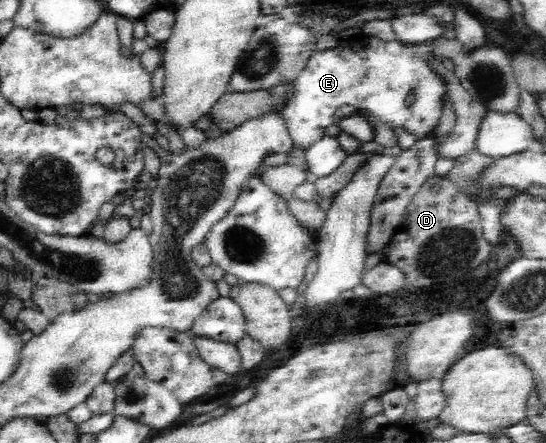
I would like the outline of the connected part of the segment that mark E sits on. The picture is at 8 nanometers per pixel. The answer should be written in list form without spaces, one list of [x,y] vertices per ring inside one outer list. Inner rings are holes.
[[[370,36],[339,41],[334,49],[312,55],[312,59],[308,59],[308,63],[296,77],[295,99],[285,110],[293,147],[306,151],[308,147],[320,141],[326,133],[326,127],[334,124],[334,113],[344,105],[350,105],[358,112],[367,111],[370,116],[380,117],[382,123],[388,123],[390,126],[404,127],[408,133],[415,134],[417,140],[428,135],[430,131],[435,131],[442,118],[442,108],[448,89],[447,82],[431,67],[433,59],[437,59],[433,51],[433,40],[418,45],[404,45],[398,40],[384,41]],[[410,97],[414,102],[411,108],[408,106]]]

